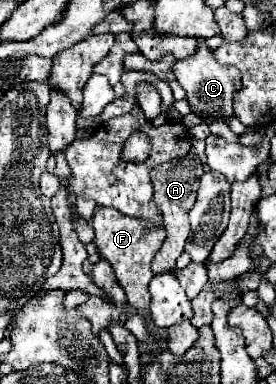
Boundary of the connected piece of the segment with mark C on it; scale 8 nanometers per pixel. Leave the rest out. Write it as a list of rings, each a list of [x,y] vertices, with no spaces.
[[[200,39],[196,55],[176,61],[174,75],[176,75],[178,83],[186,89],[186,93],[188,93],[186,99],[188,99],[194,115],[202,117],[206,123],[212,123],[212,121],[228,123],[234,117],[232,105],[234,105],[234,93],[240,89],[240,71],[236,67],[220,65],[214,59],[212,51],[206,47],[204,39]]]

